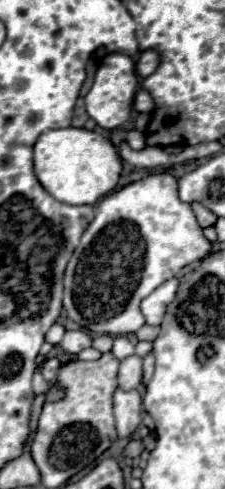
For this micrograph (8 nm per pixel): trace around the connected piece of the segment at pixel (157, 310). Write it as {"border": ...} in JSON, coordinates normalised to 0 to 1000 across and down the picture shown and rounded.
{"border":[[[787,569],[742,573],[733,581],[716,581],[707,589],[689,589],[653,609],[636,609],[627,618],[627,638],[653,654],[653,663],[671,667],[707,667],[724,658],[733,634],[751,626],[751,618],[769,618],[787,597]]]}

